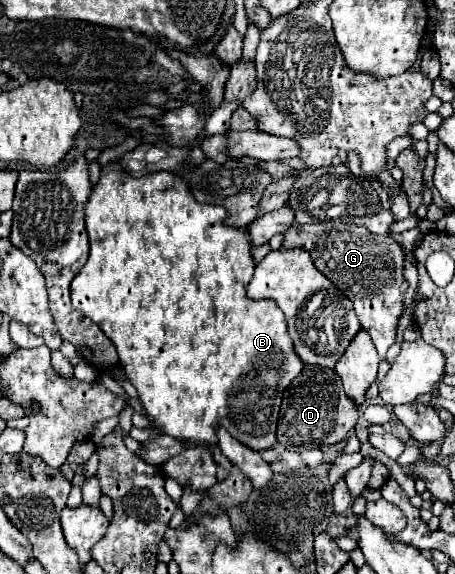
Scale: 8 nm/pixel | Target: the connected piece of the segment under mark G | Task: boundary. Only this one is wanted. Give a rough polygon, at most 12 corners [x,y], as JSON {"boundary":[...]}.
{"boundary":[[339,220],[291,226],[353,302],[379,356],[395,342],[407,282],[391,236]]}

